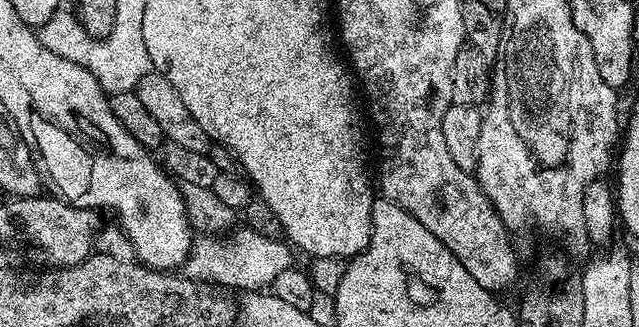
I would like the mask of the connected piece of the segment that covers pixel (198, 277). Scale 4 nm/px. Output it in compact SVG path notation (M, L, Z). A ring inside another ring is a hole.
M245 226L235 227L229 234L206 234L201 239L199 244L197 241L191 247L190 256L184 265L184 275L189 280L221 286L226 290L254 290L259 286L273 285L276 274L292 264L291 249L281 239L261 236L256 230Z

